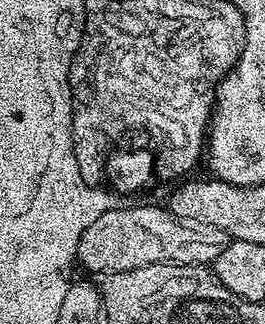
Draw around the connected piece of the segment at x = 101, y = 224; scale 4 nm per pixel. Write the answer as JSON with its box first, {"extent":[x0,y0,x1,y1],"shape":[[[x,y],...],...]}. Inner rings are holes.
{"extent":[77,205,230,276],"shape":[[[164,205],[124,206],[103,212],[79,240],[77,262],[96,276],[168,262],[174,266],[203,266],[214,262],[230,244],[227,232],[209,224],[176,218]]]}

